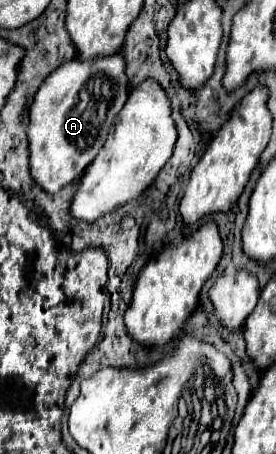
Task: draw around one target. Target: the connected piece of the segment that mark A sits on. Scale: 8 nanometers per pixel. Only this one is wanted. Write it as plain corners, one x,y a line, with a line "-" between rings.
120,53
66,61
44,79
28,111
30,173
44,191
56,193
86,171
128,101
128,93
126,61

